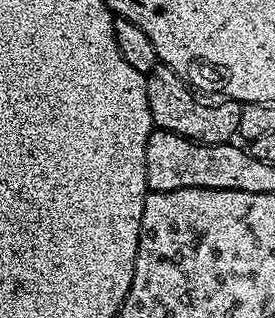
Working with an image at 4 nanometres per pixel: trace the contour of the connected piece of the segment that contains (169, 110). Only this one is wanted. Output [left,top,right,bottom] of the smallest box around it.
[146,64,242,146]

